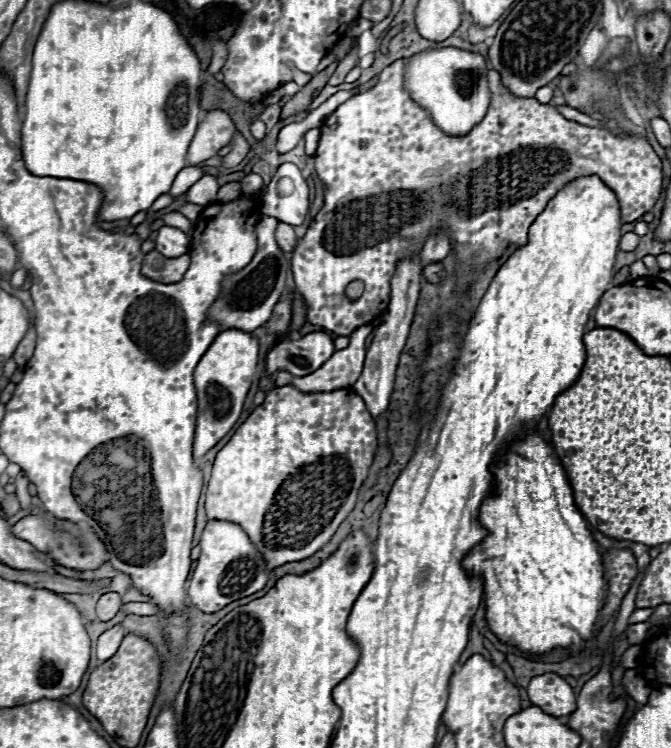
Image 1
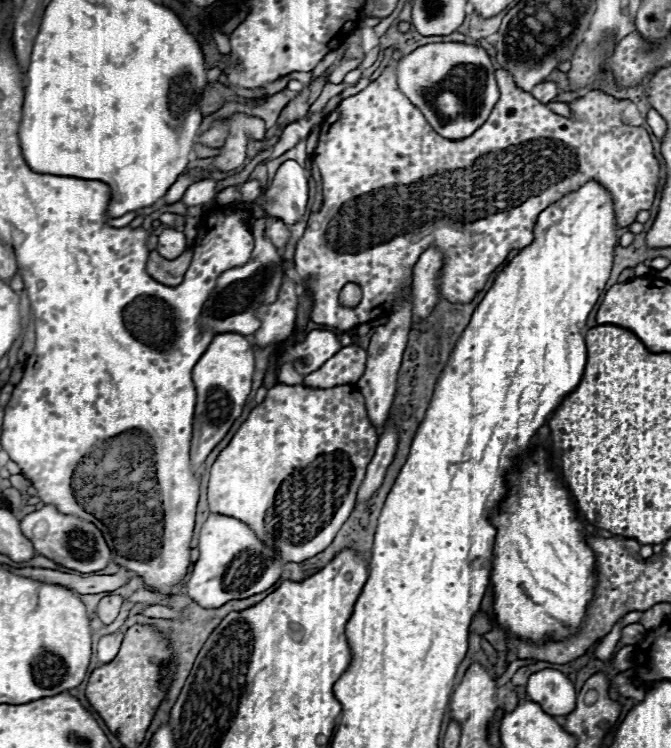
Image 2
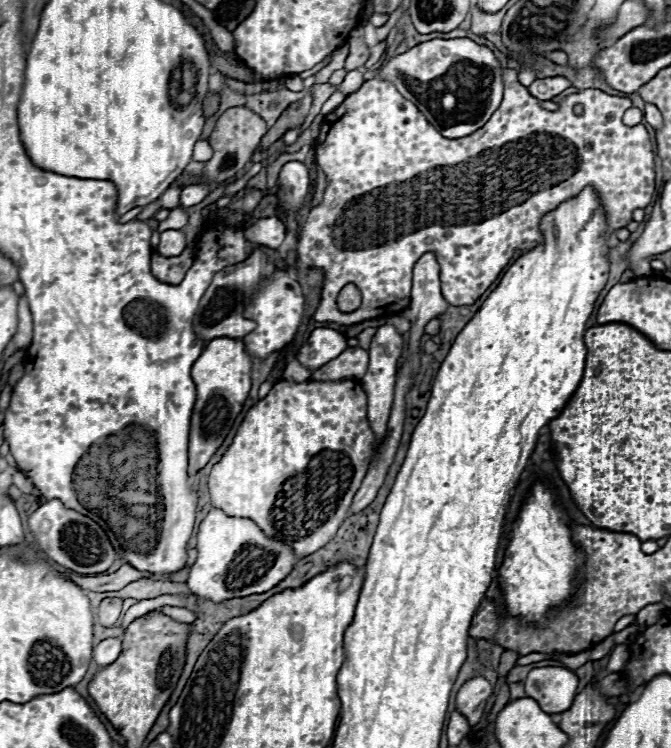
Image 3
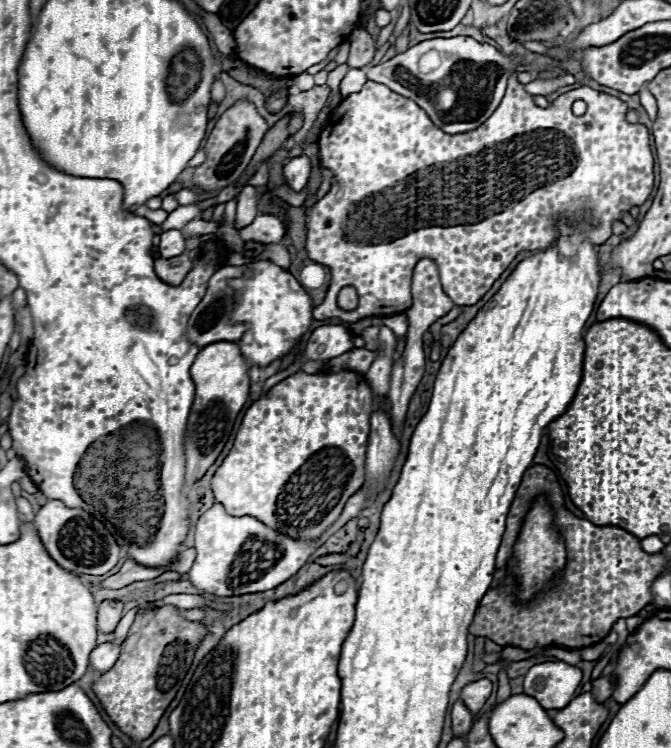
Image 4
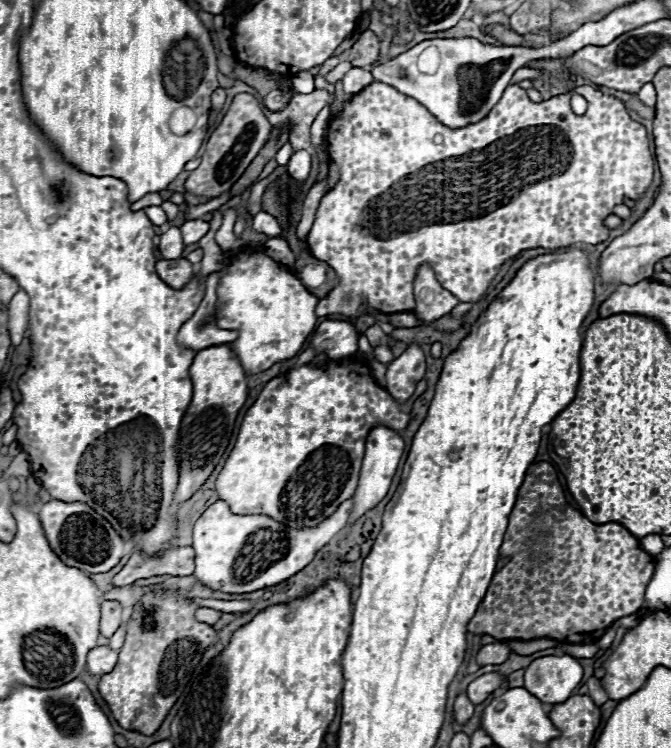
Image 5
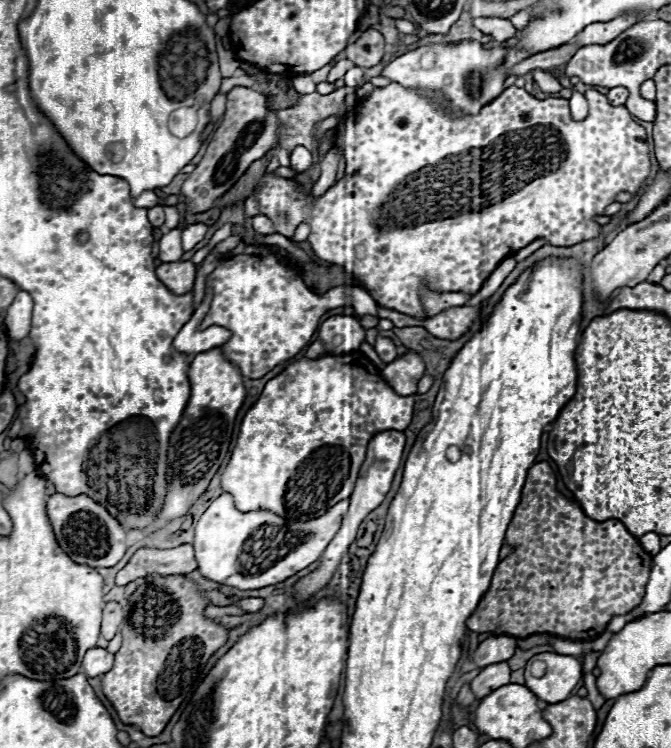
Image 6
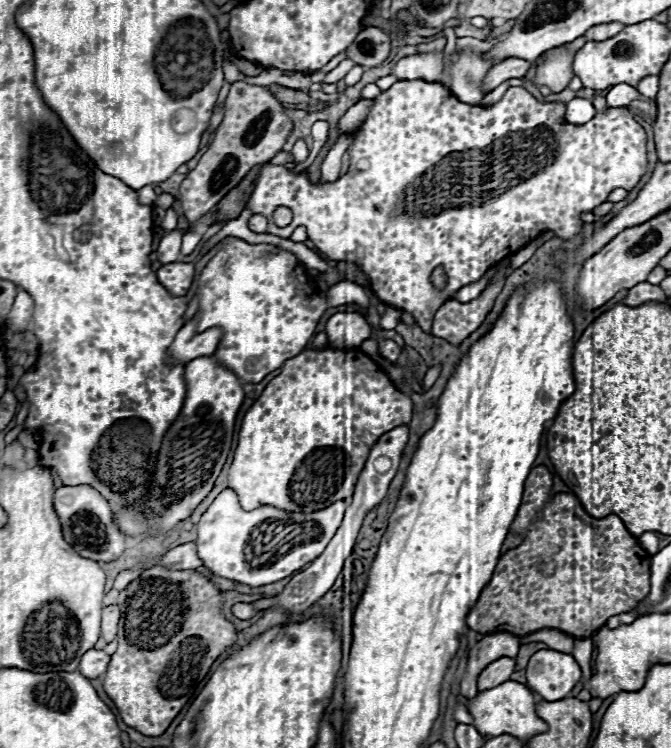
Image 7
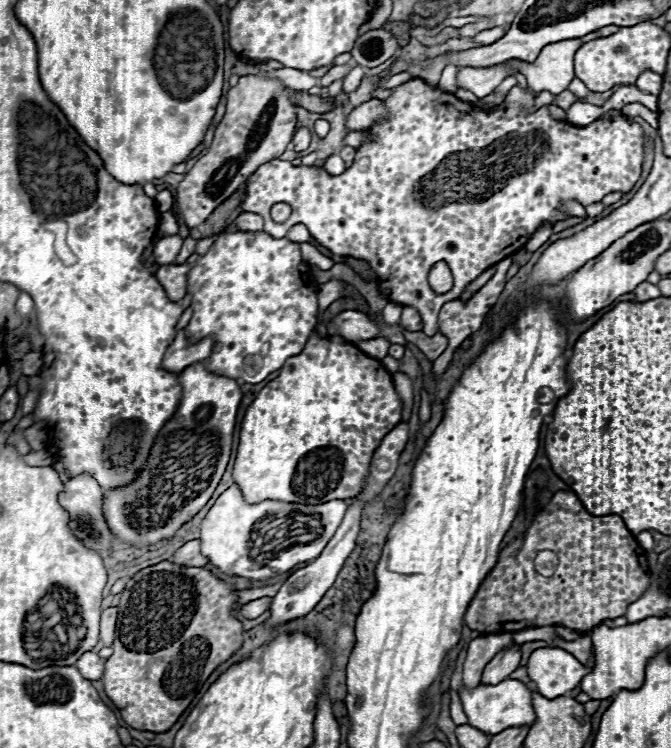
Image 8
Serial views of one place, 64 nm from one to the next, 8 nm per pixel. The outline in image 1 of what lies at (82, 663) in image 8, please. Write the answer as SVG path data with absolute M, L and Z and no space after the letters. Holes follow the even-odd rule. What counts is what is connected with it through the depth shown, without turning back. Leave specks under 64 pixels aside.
M116 624L114 628L106 630L104 634L100 634L98 638L98 648L96 648L96 654L98 654L98 660L108 660L110 656L116 654L120 642L124 638L124 630L122 630L122 624Z

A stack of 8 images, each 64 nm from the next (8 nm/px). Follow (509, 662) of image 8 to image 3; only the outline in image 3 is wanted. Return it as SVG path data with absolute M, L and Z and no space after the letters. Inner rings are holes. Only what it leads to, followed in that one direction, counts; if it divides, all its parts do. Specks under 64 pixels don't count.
M474 676L466 680L458 690L456 710L468 720L470 728L476 726L484 716L490 696L492 696L492 684L484 676Z

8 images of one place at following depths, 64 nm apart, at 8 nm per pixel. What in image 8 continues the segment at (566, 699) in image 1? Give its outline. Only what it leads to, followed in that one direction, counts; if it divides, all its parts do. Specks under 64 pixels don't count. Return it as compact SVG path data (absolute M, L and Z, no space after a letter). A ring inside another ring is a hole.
M562 648L534 650L526 668L538 692L550 700L574 690L586 674L586 668Z

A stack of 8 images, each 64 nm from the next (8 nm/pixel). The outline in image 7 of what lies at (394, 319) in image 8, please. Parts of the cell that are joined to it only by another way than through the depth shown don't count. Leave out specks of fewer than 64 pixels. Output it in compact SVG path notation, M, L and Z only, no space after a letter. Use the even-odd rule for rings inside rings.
M386 306L386 312L381 317L380 326L386 330L395 329L401 320L401 315L401 310L391 306Z

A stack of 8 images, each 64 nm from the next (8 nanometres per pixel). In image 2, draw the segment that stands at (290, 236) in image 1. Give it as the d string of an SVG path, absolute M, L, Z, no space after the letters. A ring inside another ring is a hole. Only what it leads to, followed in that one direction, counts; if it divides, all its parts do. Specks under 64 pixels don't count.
M272 218L272 224L268 226L266 236L272 240L272 244L276 248L284 248L288 244L288 240L290 240L290 228L282 220Z

